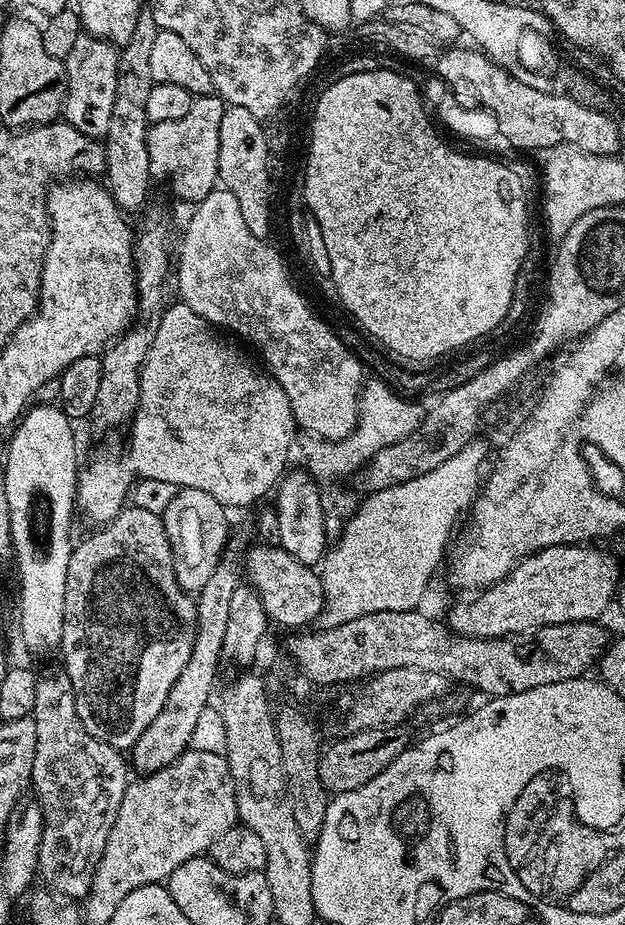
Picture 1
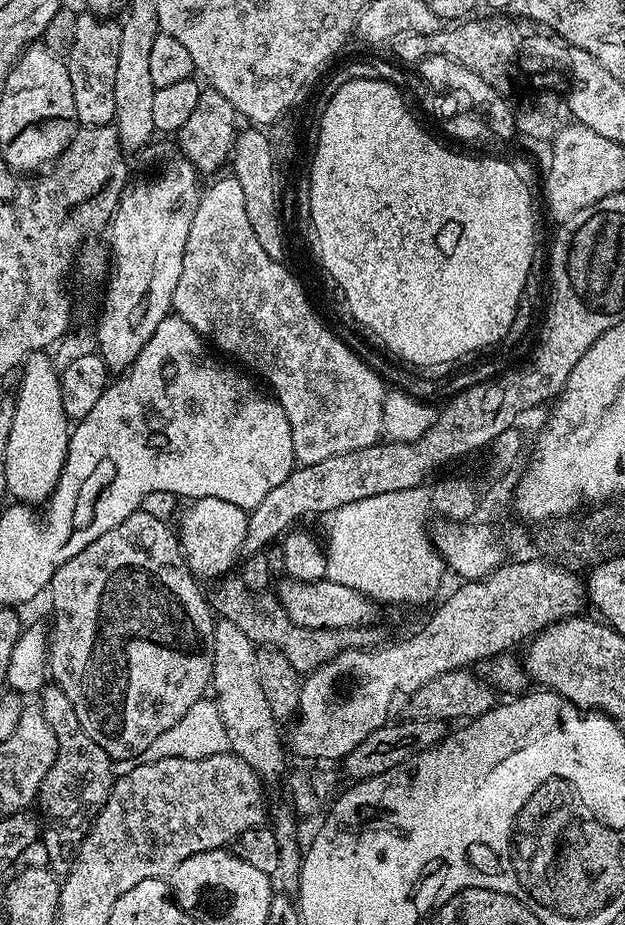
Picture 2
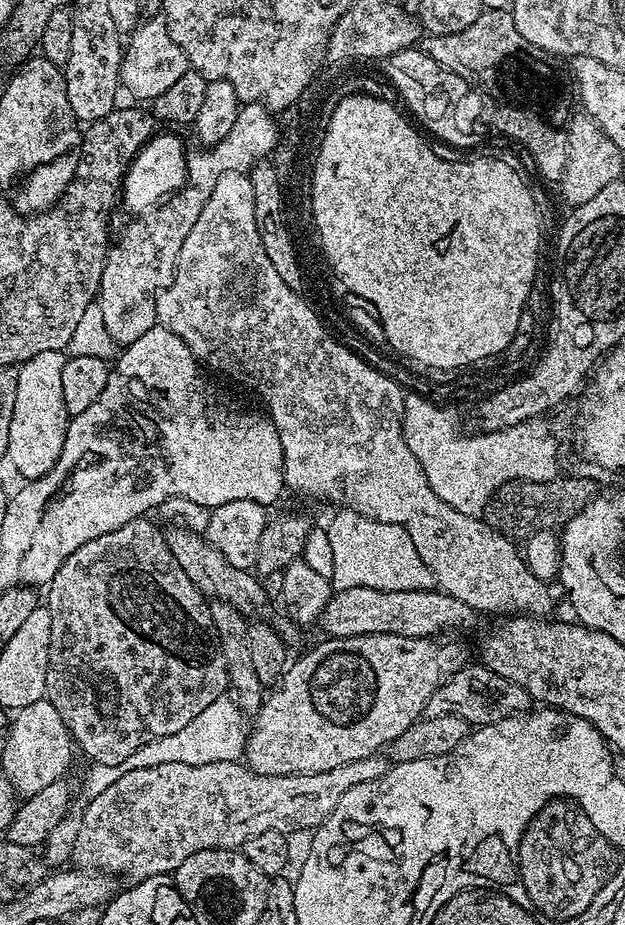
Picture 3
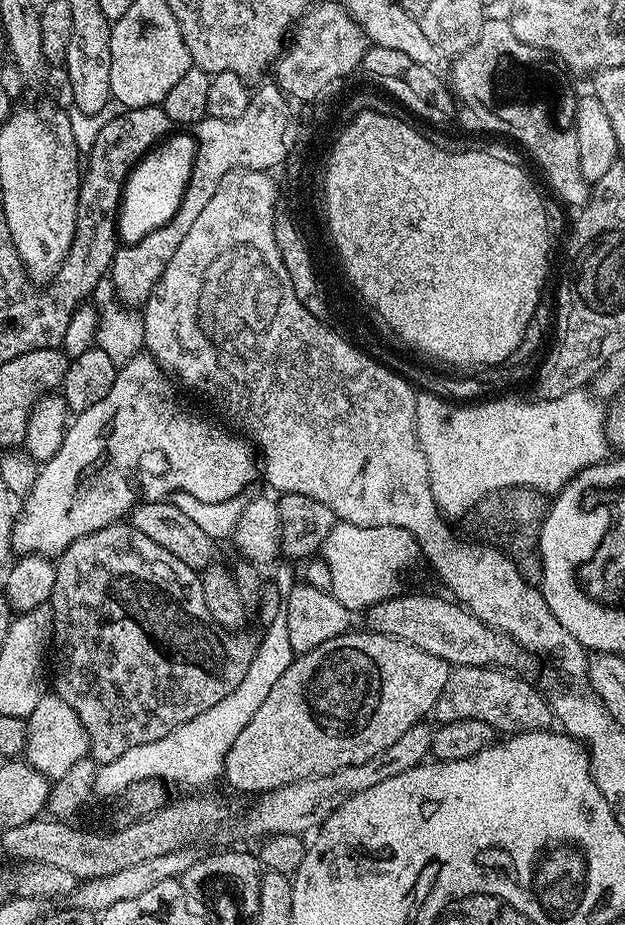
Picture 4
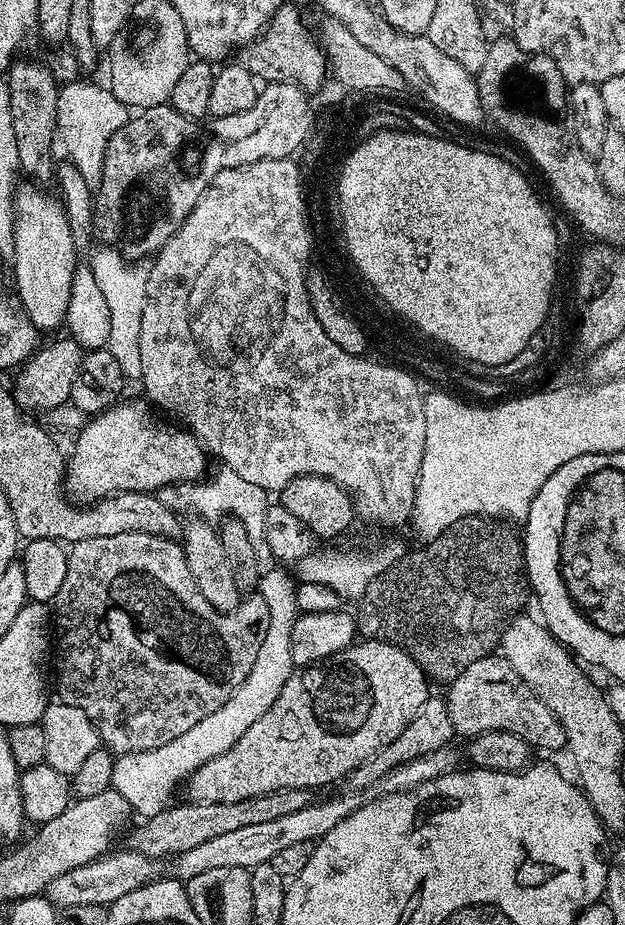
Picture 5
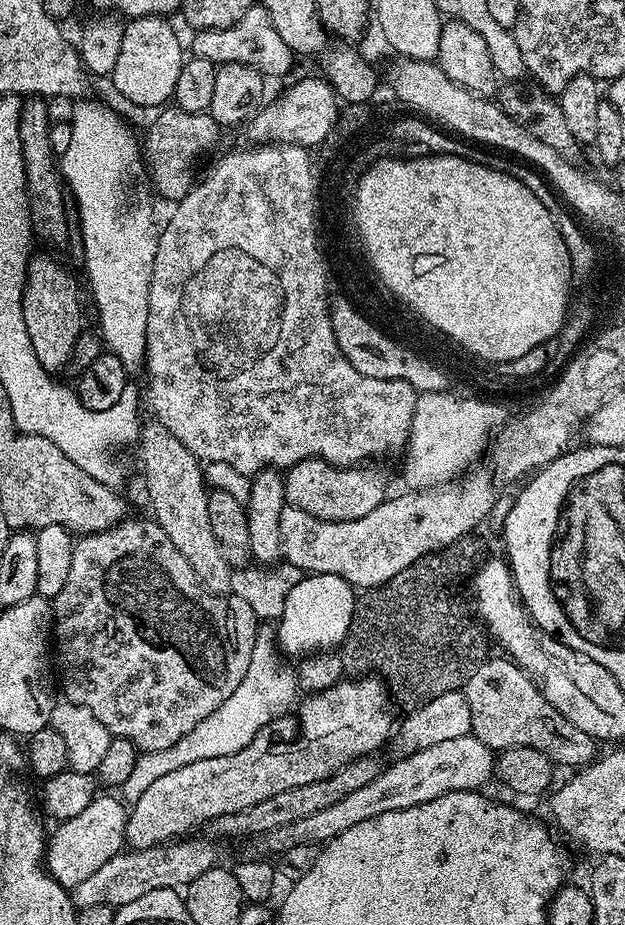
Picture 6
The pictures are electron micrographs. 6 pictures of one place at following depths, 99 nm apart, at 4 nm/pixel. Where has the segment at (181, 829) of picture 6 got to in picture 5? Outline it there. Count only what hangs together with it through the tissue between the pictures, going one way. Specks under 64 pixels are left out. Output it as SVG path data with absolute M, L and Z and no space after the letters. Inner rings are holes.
M357 639L338 654L306 668L293 671L282 686L282 694L274 698L274 706L226 750L210 762L206 762L186 782L189 801L242 802L242 798L254 798L258 794L273 792L279 788L324 788L335 780L343 781L354 769L366 762L382 746L394 742L402 730L422 710L430 698L430 681L419 664L404 648L388 640Z

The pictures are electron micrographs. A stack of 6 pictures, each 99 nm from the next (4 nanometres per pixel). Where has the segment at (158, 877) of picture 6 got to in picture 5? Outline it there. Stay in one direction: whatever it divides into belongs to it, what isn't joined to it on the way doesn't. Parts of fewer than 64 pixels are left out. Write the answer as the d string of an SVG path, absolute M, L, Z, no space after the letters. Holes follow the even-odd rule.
M131 850L116 851L109 851L86 866L66 870L66 874L54 878L46 889L47 900L55 904L57 909L70 906L94 906L95 904L107 906L118 898L122 898L122 894L130 894L130 890L138 890L142 886L151 884L161 875L160 868L156 865L159 863L153 857Z

